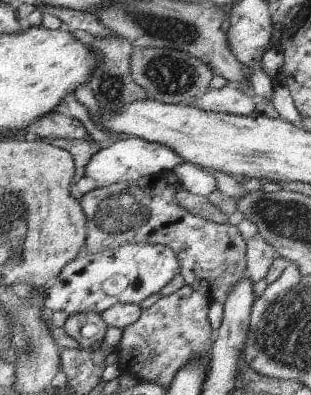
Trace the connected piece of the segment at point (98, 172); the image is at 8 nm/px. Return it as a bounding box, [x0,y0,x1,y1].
[85,138,187,187]

